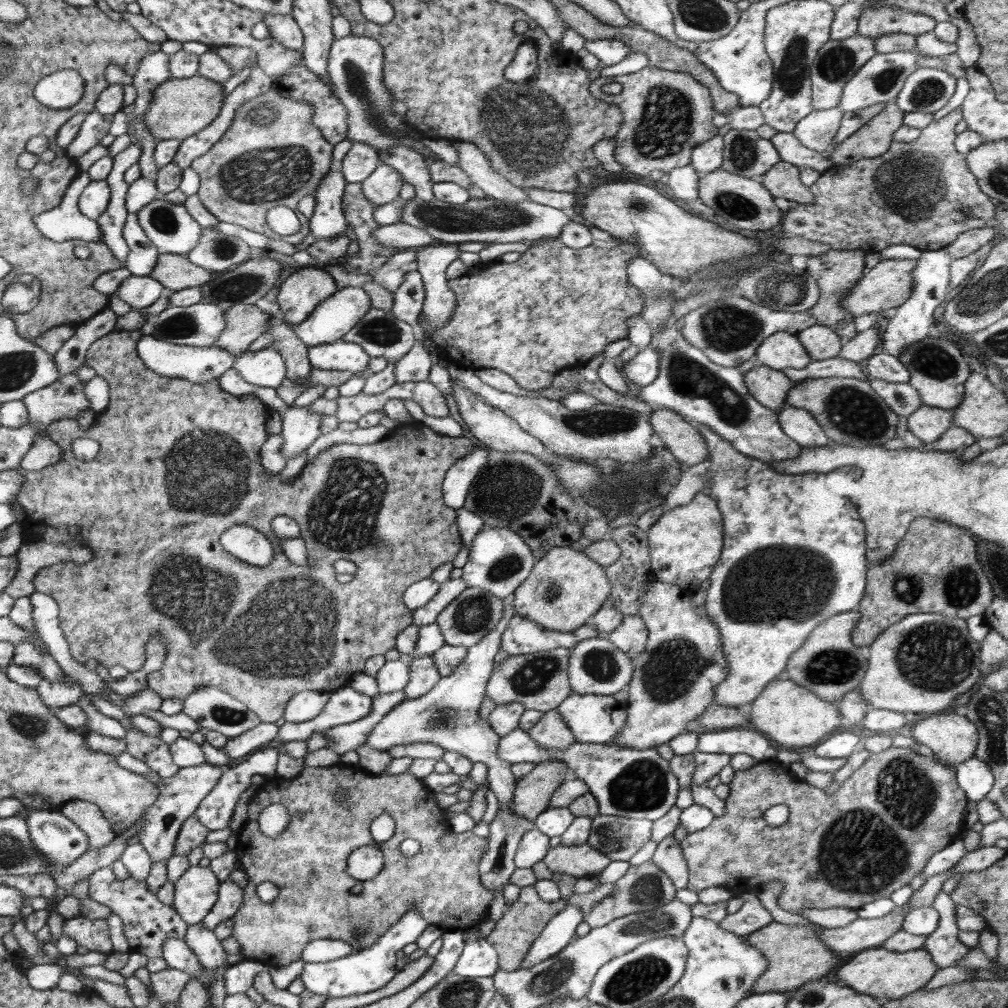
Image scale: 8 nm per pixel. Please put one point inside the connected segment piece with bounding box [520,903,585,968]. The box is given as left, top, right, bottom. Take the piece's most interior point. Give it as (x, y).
(560, 930)

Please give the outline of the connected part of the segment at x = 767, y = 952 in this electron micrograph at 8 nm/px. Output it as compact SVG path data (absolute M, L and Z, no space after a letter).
M776 921L770 922L768 926L746 935L744 942L756 948L768 962L762 975L752 983L753 994L785 993L810 979L828 979L834 973L833 968L839 966L842 960L834 950L826 948L826 944L818 938L818 934L812 928L806 926L788 926Z

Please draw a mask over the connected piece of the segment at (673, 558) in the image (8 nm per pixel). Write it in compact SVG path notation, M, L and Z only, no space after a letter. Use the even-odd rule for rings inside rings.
M698 493L690 503L674 506L652 524L647 530L647 537L654 578L678 585L685 592L695 592L712 574L724 547L723 518L716 499Z

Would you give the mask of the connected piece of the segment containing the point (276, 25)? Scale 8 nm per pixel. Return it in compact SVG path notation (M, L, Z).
M267 14L263 21L276 42L290 49L303 49L303 32L291 14Z

